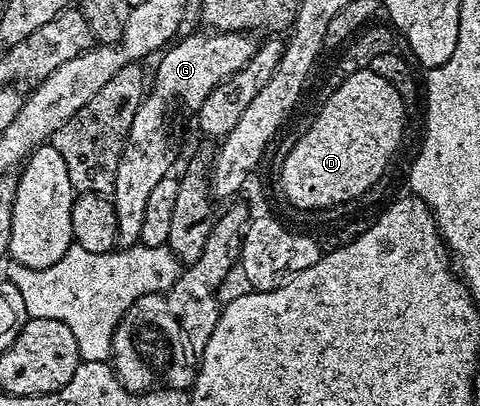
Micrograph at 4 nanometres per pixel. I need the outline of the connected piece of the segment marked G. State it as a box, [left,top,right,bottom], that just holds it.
[111,32,259,249]

